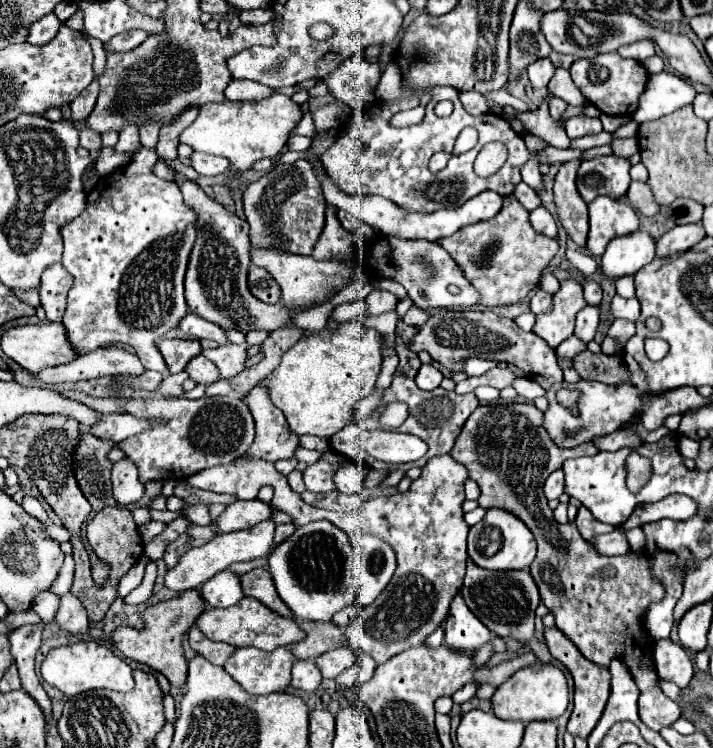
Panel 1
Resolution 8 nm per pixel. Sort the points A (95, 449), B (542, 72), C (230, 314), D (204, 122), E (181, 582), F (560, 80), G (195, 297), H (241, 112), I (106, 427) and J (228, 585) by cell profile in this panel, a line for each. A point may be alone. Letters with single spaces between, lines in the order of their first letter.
A
B
C G
D H
E
F
I
J

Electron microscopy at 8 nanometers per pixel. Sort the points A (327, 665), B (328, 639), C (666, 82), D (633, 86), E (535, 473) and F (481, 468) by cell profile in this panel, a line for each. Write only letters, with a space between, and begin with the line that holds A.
A
B
C
D
E F

